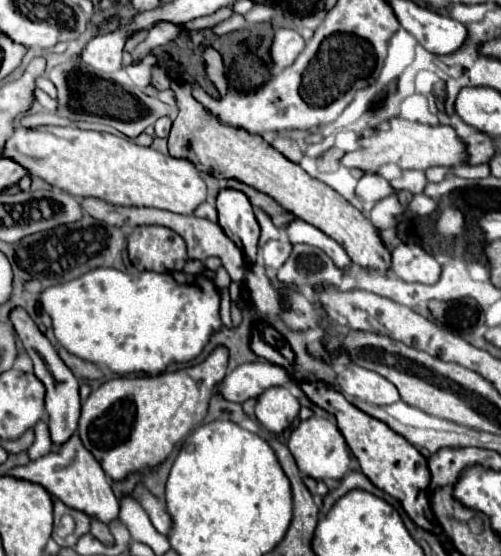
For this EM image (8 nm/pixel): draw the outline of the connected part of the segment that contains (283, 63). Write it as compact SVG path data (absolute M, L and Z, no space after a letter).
M276 30L272 46L270 46L270 58L278 68L286 68L294 62L294 58L304 50L304 40L296 30Z

